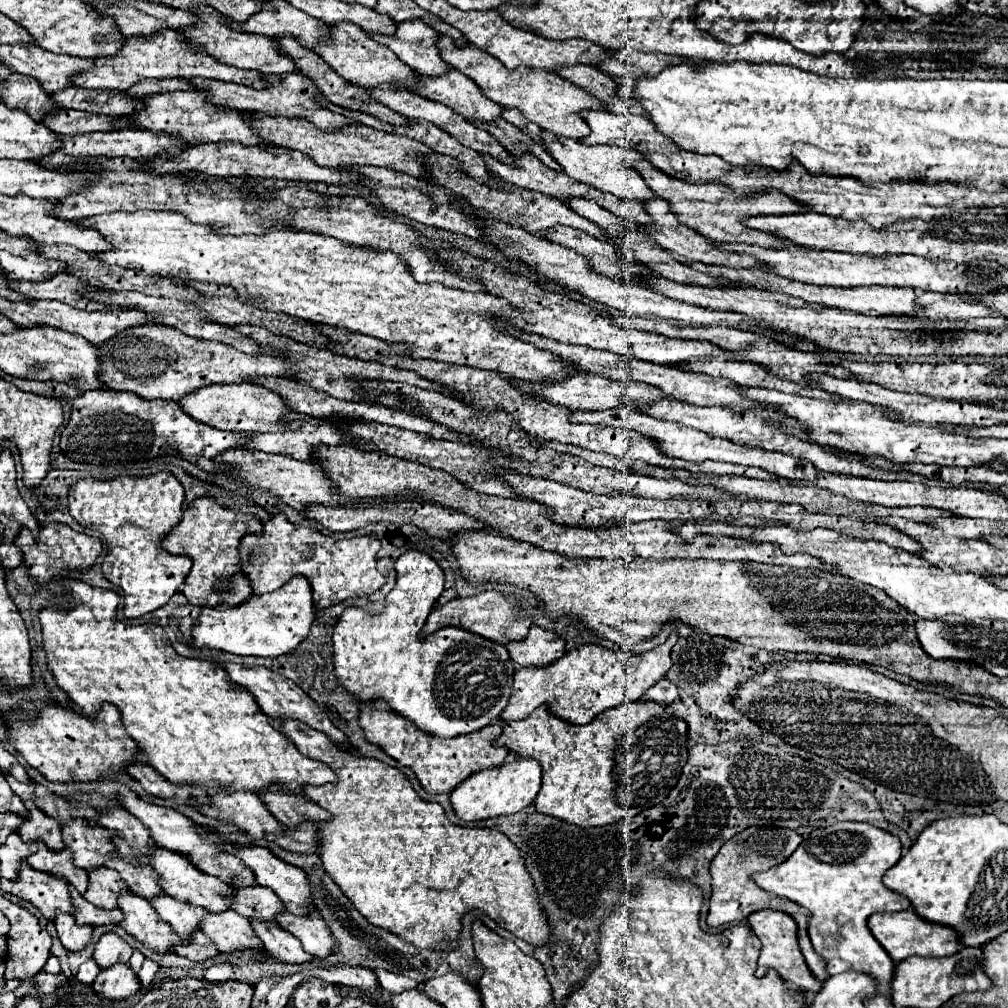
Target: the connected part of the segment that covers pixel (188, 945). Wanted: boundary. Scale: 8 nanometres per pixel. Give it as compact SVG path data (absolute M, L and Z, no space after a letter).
M196 930L188 942L176 946L176 952L180 956L186 956L186 958L194 960L194 962L202 962L206 958L216 956L218 948L212 944L212 940L208 940L206 934L202 934L202 930Z

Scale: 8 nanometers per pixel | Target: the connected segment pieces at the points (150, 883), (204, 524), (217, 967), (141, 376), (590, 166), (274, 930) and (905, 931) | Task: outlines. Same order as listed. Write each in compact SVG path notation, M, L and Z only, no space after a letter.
M112 854L112 858L108 858L106 862L108 868L118 870L120 878L128 884L128 888L136 894L140 894L142 898L152 898L162 894L162 888L156 882L156 874L152 874L152 870L142 870L140 866L134 866L132 862L120 858L118 854Z
M202 496L186 506L182 520L162 540L162 548L166 548L170 554L184 554L192 558L194 566L186 576L182 588L182 594L190 604L232 608L252 596L252 584L240 568L242 560L238 552L240 538L250 532L260 534L262 522L254 514L240 514L234 508L218 504L216 498Z
M230 960L218 962L214 966L210 966L204 974L204 980L208 982L224 982L224 980L232 980L232 972L236 970L236 966Z
M140 326L110 338L100 346L100 380L110 390L128 390L146 400L180 400L200 386L228 382L256 382L260 376L288 376L292 362L280 356L244 354L228 344L196 340L172 326Z
M546 130L542 132L542 136L544 136L544 142L546 142L552 158L566 170L566 174L570 178L590 184L596 190L610 192L622 200L644 202L644 198L654 198L652 190L648 190L648 186L644 186L644 178L640 178L640 174L636 174L636 170L632 170L628 166L628 162L644 160L642 154L636 154L634 150L620 150L620 146L604 146L604 144L586 146L586 144L580 144L570 138L556 138L554 134L550 134Z
M250 920L250 922L252 922L254 934L262 940L264 948L270 950L270 954L278 956L284 962L300 964L300 962L312 960L312 956L308 956L300 946L300 942L290 932L284 932L284 928L280 928L278 924L264 922L264 920Z
M912 908L904 912L872 914L868 918L868 928L872 930L874 938L882 944L882 948L890 954L894 962L900 962L910 956L926 956L926 958L952 956L962 948L962 942L960 942L960 936L956 936L956 930L950 930L948 926L938 926L936 922L928 922L920 918Z

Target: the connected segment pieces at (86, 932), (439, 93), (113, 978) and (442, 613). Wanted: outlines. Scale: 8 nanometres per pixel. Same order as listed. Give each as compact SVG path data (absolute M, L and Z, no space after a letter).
M56 912L54 924L58 930L58 938L66 950L82 950L88 944L92 926L80 926L76 924L74 916L64 914L64 912Z
M454 68L438 78L420 76L420 84L416 84L414 92L428 100L446 104L466 120L494 122L502 118L502 108L496 102L484 98L474 82L466 84L466 76Z
M116 962L116 966L110 966L108 970L100 970L98 978L94 980L94 990L110 1000L122 1000L132 996L140 990L140 980L130 968L130 964Z
M482 590L476 596L466 596L466 598L452 598L446 604L438 604L434 606L434 610L430 612L422 634L428 636L432 632L436 632L440 626L462 626L474 634L480 634L488 640L494 640L498 644L508 644L512 640L522 640L530 626L532 620L530 616L520 616L524 612L524 606L520 604L520 600L514 594L504 594L498 590Z

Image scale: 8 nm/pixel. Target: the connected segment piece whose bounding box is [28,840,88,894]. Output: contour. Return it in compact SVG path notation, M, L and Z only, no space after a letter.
M42 840L38 842L38 850L28 858L28 864L34 870L42 870L42 872L52 872L56 876L66 878L80 894L84 894L86 886L88 886L88 874L86 870L78 868L72 862L72 854L68 850L50 850Z

